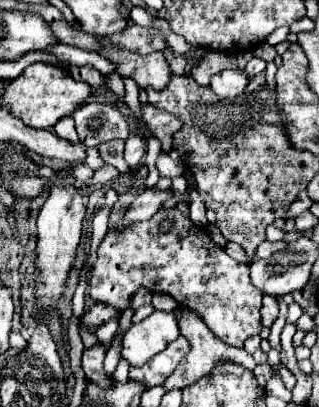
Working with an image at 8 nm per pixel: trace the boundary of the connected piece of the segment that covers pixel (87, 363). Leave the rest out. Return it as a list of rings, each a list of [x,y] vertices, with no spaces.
[[[95,345],[95,347],[83,351],[81,367],[85,371],[87,381],[97,383],[97,385],[111,385],[113,383],[113,379],[103,373],[103,359],[105,359],[105,347],[103,345]]]

